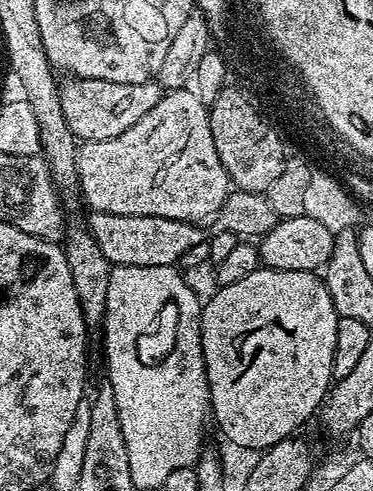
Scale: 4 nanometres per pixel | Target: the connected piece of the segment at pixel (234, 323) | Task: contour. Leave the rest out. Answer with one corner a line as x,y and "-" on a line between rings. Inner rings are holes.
259,267
252,271
252,275
247,275
245,279
240,279
240,283
232,283
215,288
215,293
211,295
210,302
207,300
202,307
202,354
204,355
204,367
206,368
206,378
210,388
210,407
212,410
212,421
218,424
218,429
234,445
239,445
242,449
258,449
265,451
271,449
276,443
280,443
285,437
293,437
299,432
298,428
321,410
335,380
332,371
332,355
336,351
336,323
338,322
338,312
334,309
334,304
330,298
330,293
326,290
326,282
317,272
308,271
276,271

